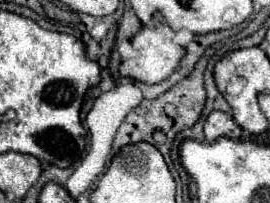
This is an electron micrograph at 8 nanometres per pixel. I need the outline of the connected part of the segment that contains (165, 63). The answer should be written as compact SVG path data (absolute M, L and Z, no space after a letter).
M155 20L153 28L143 26L131 40L137 56L123 60L119 68L121 76L129 76L145 84L159 84L167 80L185 56L185 48L175 44L173 36L175 32L165 22Z

